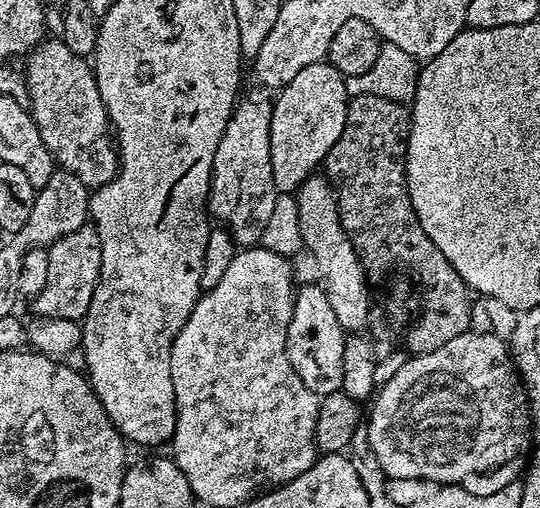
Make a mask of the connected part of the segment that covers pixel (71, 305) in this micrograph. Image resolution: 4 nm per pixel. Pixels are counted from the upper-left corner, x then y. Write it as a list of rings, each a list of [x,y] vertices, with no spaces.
[[[87,223],[72,234],[47,246],[50,259],[50,275],[42,292],[31,298],[30,305],[36,317],[57,317],[83,322],[90,311],[90,299],[94,299],[96,284],[100,281],[102,267],[102,239],[95,225]]]

